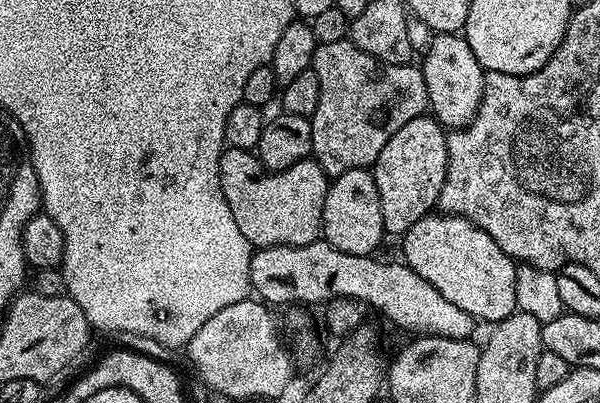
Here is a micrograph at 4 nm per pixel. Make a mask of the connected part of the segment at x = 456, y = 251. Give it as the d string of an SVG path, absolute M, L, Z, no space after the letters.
M432 214L421 218L421 222L417 222L409 231L403 233L401 243L403 243L402 259L410 268L421 274L421 278L425 278L425 282L429 282L433 290L438 290L443 297L449 298L453 306L461 306L461 310L465 310L465 314L474 316L476 321L488 320L488 325L494 326L501 320L508 320L516 312L516 261L512 260L509 254L505 254L505 250L501 250L501 246L497 246L497 242L493 242L493 238L489 238L485 230L481 230L465 217Z

